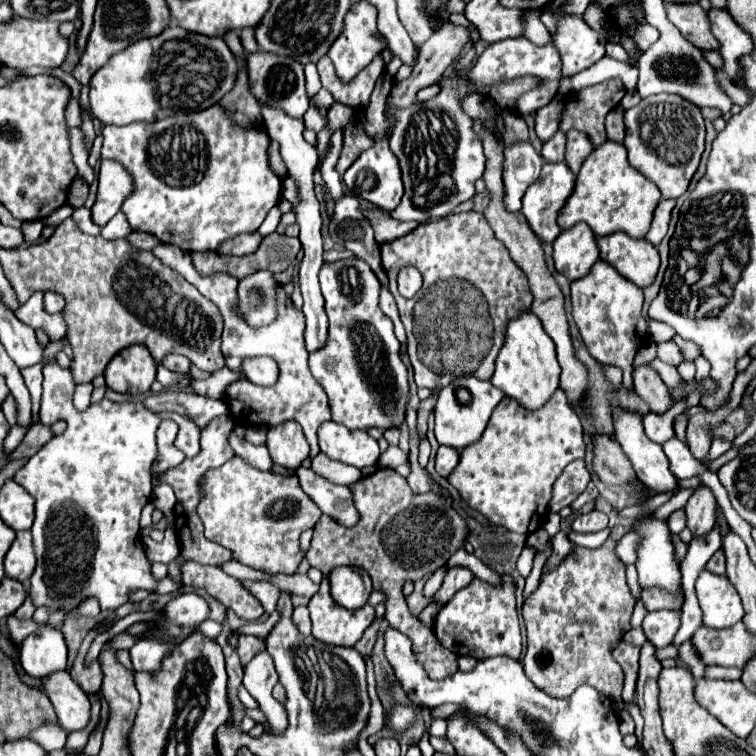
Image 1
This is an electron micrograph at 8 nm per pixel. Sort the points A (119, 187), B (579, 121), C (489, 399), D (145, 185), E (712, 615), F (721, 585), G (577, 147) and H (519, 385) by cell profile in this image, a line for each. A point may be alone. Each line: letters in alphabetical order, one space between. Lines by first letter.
A
B
C
D
E F
G
H

